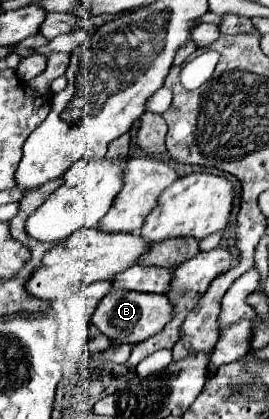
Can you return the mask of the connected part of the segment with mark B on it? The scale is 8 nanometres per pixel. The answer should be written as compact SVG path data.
M111 287L109 293L97 303L93 323L107 337L113 337L113 345L121 343L139 343L147 337L159 333L175 317L175 303L165 293L139 293L139 291L121 291Z

